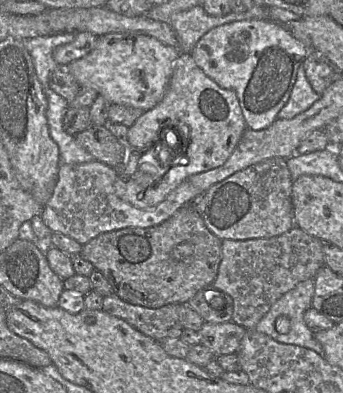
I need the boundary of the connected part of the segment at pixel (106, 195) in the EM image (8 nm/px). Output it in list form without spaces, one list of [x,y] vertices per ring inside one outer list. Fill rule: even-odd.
[[[101,162],[61,164],[53,194],[43,207],[41,217],[53,232],[61,233],[82,246],[98,235],[124,228],[157,226],[184,206],[202,196],[202,192],[188,181],[181,183],[160,204],[151,209],[138,209],[120,199],[114,190],[119,171]]]

